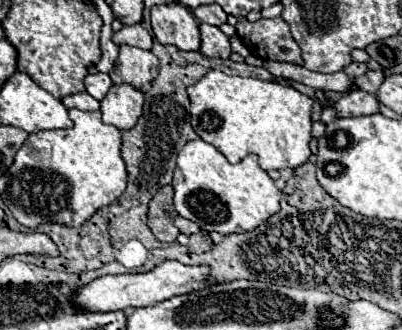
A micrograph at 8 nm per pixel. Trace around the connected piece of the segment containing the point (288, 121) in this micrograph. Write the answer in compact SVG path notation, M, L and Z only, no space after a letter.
M209 70L199 82L187 88L191 100L191 126L199 138L213 144L231 164L241 162L247 154L259 156L259 166L263 170L283 170L297 168L305 164L311 156L309 140L311 140L311 108L313 100L301 94L291 86L283 86L277 82L263 82L255 78L227 76L219 70Z

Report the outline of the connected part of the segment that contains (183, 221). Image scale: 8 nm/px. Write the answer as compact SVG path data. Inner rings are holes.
M181 216L175 218L175 224L177 224L177 228L179 228L185 236L191 236L191 234L195 234L195 232L201 232L201 228L199 228L195 222L191 222L191 220L187 220L187 218L181 218Z

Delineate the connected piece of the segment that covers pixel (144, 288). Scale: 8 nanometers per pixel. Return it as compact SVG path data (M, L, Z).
M165 260L159 266L155 266L149 272L143 274L117 274L117 276L101 276L93 280L91 284L83 286L79 292L75 292L73 300L81 304L81 308L89 308L89 312L109 312L109 310L125 310L125 308L141 308L141 306L153 306L163 300L169 300L179 294L189 294L197 286L205 284L209 280L209 266L187 266L177 260Z

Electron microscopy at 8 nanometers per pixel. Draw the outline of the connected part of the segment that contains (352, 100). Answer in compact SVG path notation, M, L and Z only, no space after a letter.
M353 90L347 96L343 96L337 102L337 116L367 116L367 114L377 114L379 112L379 102L373 94L363 92L363 90Z

